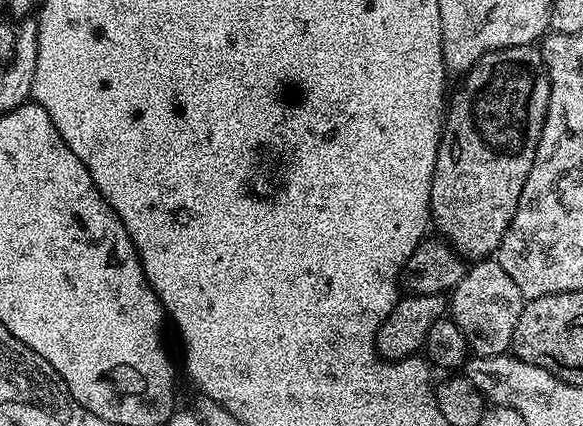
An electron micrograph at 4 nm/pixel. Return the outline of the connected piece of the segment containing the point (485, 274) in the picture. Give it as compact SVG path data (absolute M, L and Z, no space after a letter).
M480 259L465 268L464 278L451 289L450 318L461 328L475 356L502 357L512 348L514 327L518 327L518 315L522 315L525 300L522 291L518 291L518 283L502 271L495 259Z

